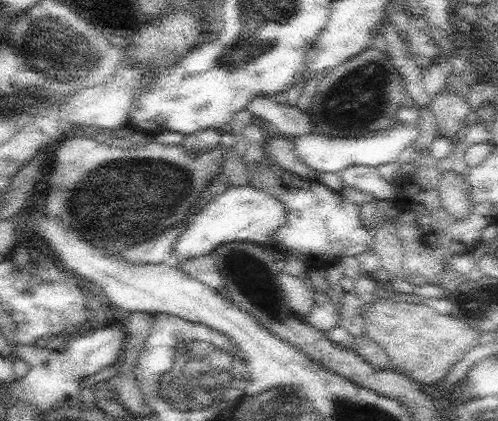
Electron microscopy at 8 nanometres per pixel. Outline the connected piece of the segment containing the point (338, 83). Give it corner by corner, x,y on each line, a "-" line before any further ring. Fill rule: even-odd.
373,45
344,62
344,65
330,70
329,74
318,82
316,95
312,98
314,100
312,110
307,110
307,113
310,112
310,122
313,124
310,134
326,134
336,138
360,138
366,134
374,134
378,130
388,130
388,127
399,121
398,108
417,106
406,90
406,86
398,83
400,76
400,69
394,66
388,51
379,51

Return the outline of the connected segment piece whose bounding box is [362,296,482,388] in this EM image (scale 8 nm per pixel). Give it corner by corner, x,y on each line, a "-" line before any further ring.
384,296
377,297
370,306
362,307
366,323
365,335
371,344
386,350
392,370
410,376
426,388
443,381
464,355
481,343
482,334
473,326
468,326
465,320
448,314
441,315
426,304
397,302
394,297

